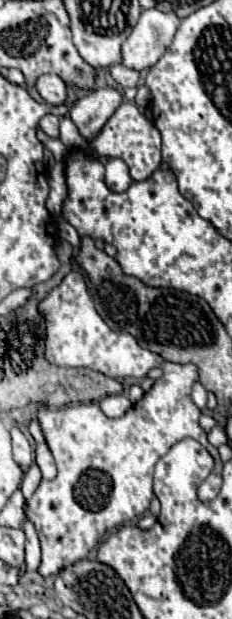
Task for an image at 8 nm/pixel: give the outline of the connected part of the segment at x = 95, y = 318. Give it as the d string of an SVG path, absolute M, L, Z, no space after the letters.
M71 270L59 286L55 286L41 302L39 302L39 312L45 320L45 358L51 362L51 364L57 364L57 366L75 366L75 368L91 368L91 370L97 370L109 378L125 378L125 376L131 376L131 378L145 378L147 372L155 366L161 366L163 358L157 356L155 352L149 352L147 348L141 348L139 342L127 334L127 332L115 332L111 330L105 320L97 314L95 310L95 304L93 304L93 298L87 290L87 278L83 276L81 270Z

